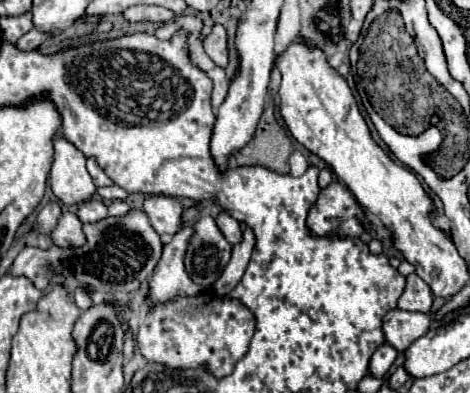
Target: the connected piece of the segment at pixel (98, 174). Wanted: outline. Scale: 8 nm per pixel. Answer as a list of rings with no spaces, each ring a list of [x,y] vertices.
[[[87,159],[87,171],[89,171],[89,175],[93,177],[93,183],[97,185],[97,187],[101,187],[101,185],[111,185],[113,181],[105,175],[105,171],[95,163],[95,159]]]

